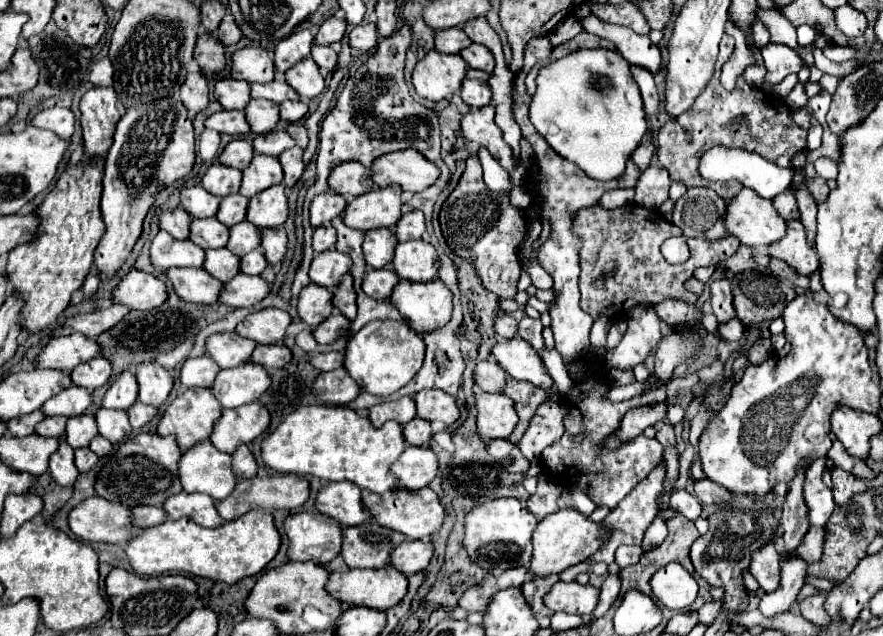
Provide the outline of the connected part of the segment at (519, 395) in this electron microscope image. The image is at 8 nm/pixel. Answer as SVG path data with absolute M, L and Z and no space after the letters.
M507 379L503 393L514 401L516 413L518 413L518 425L512 431L512 435L508 437L512 443L518 443L524 435L524 431L528 429L536 409L548 401L552 395L558 395L558 389L538 389L530 383L516 383L515 379Z

